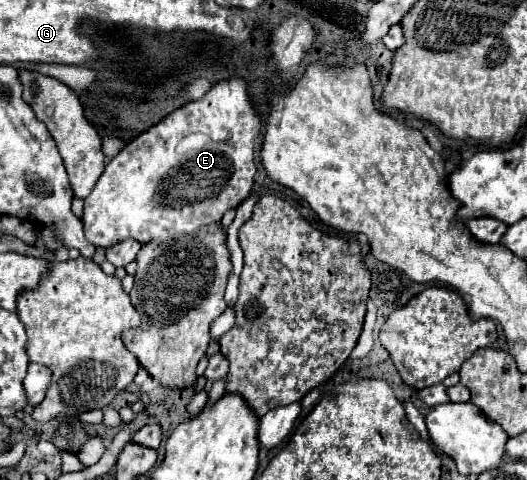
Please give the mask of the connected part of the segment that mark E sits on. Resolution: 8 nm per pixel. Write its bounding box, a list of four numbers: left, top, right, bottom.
[85,77,263,247]

